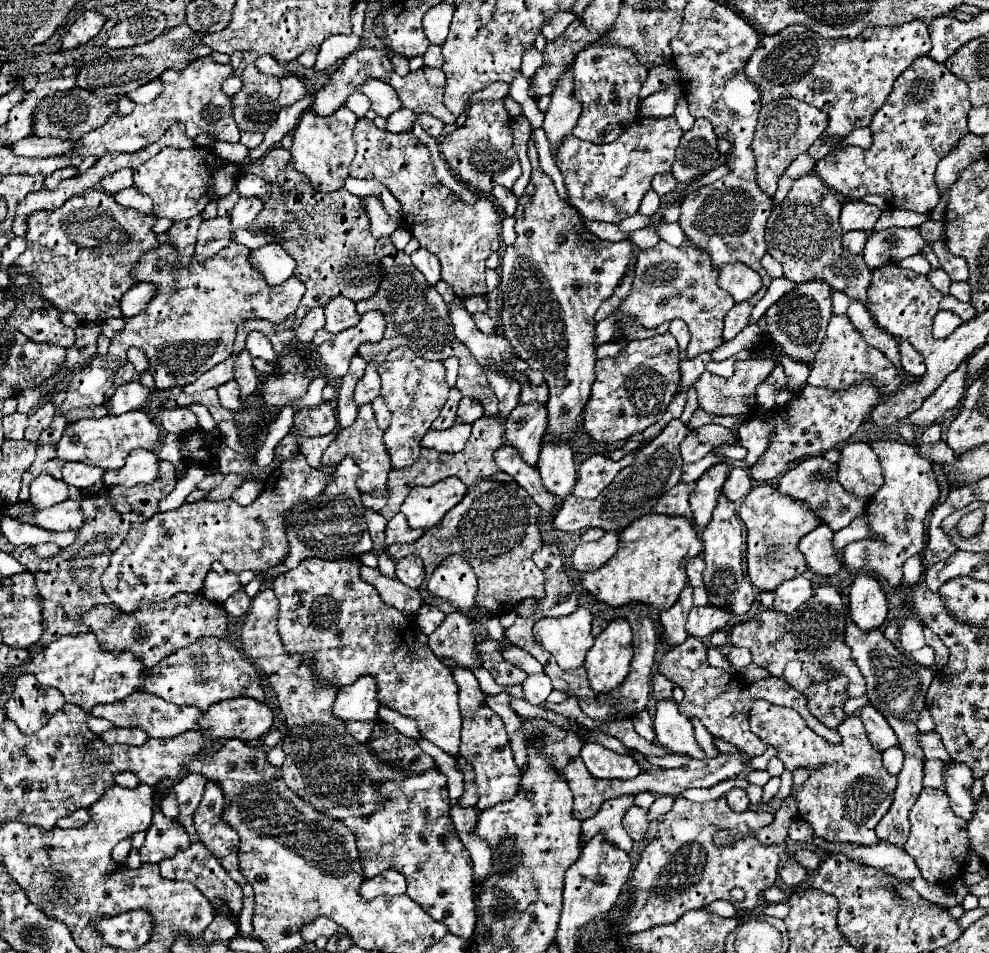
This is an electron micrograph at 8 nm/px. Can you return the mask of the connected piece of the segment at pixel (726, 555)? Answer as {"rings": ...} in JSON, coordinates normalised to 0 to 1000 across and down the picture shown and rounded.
{"rings":[[[731,518],[721,535],[719,548],[709,558],[711,586],[715,596],[711,598],[711,611],[717,621],[717,634],[723,638],[737,638],[739,644],[749,646],[761,634],[761,615],[751,602],[749,581],[751,581],[751,550],[743,539],[743,529],[739,529]]]}

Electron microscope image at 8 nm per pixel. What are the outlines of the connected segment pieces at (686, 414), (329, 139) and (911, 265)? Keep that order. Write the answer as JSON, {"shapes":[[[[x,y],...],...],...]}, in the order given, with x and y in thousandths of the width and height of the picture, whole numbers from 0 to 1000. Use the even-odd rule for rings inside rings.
{"shapes":[[[[697,409],[695,413],[697,413],[697,418],[695,418],[695,426],[693,426],[691,434],[689,434],[689,443],[691,443],[693,447],[697,445],[697,441],[699,441],[699,437],[701,437],[701,432],[705,430],[705,413],[703,413],[703,409]]],[[[347,111],[331,124],[316,122],[314,115],[310,115],[304,122],[296,139],[294,162],[296,162],[298,176],[312,187],[319,199],[337,201],[337,199],[347,197],[347,191],[353,185],[353,174],[359,164],[359,151],[357,151],[359,128],[361,128],[361,122],[353,113],[347,113]]],[[[925,267],[925,269],[917,271],[917,273],[911,273],[911,275],[909,275],[909,279],[911,279],[911,281],[925,283],[927,288],[937,288],[937,285],[941,283],[941,277],[939,277],[931,267]]]]}

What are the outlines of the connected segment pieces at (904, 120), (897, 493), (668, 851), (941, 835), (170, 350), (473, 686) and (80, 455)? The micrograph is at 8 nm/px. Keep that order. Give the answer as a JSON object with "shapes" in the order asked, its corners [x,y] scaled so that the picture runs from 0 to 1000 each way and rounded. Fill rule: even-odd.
{"shapes":[[[[931,59],[905,84],[903,97],[883,122],[881,155],[852,153],[830,166],[824,180],[840,199],[854,208],[869,210],[875,204],[891,204],[901,218],[923,220],[929,225],[941,222],[949,212],[945,176],[949,168],[980,141],[978,120],[982,107],[978,99],[978,88],[962,78],[956,67]]],[[[883,464],[883,472],[891,485],[895,508],[893,512],[877,527],[879,552],[885,558],[885,565],[862,569],[852,577],[852,592],[858,598],[881,598],[887,600],[901,615],[909,615],[913,609],[913,592],[925,579],[935,575],[935,544],[949,525],[949,510],[941,493],[941,485],[929,478],[927,468],[915,464]]],[[[689,835],[683,837],[680,848],[670,854],[666,858],[666,875],[662,881],[658,881],[652,890],[652,894],[648,896],[648,902],[644,907],[644,911],[638,917],[638,923],[634,925],[634,934],[636,934],[636,942],[640,944],[636,957],[632,963],[628,963],[630,976],[632,978],[650,978],[656,976],[660,972],[666,970],[680,970],[685,967],[695,955],[703,955],[703,953],[711,953],[717,951],[723,944],[735,944],[739,946],[745,955],[761,955],[769,936],[780,932],[786,919],[786,909],[788,909],[788,898],[794,894],[794,884],[786,886],[786,888],[771,888],[765,879],[757,877],[757,871],[761,869],[769,869],[769,867],[778,867],[784,860],[784,854],[774,854],[774,852],[741,852],[735,846],[735,839],[729,835],[725,839],[719,842],[697,842]],[[725,871],[739,871],[739,873],[749,873],[753,875],[749,881],[745,881],[739,888],[729,888],[725,890],[721,886],[721,877],[725,875]],[[741,932],[751,932],[753,934],[753,944],[745,946],[743,942],[739,942],[739,934]]],[[[933,827],[927,842],[919,850],[919,860],[921,877],[915,886],[915,894],[925,902],[937,925],[960,932],[962,923],[976,915],[976,898],[980,894],[978,863],[962,852],[953,827]]],[[[238,254],[205,277],[195,269],[189,279],[181,279],[177,271],[177,260],[170,255],[141,271],[132,290],[141,296],[155,296],[157,311],[143,329],[126,336],[124,346],[112,355],[108,374],[96,374],[72,397],[62,432],[68,434],[72,428],[104,424],[108,407],[114,405],[116,390],[128,380],[128,365],[143,365],[151,380],[159,380],[159,409],[193,403],[236,371],[238,346],[246,336],[266,334],[282,340],[298,329],[308,308],[308,298],[302,292],[292,292],[284,300],[272,302],[262,285],[254,281],[252,262]]],[[[458,701],[458,711],[464,720],[464,743],[468,751],[468,766],[466,766],[466,793],[478,802],[482,812],[482,827],[484,827],[484,850],[498,848],[505,842],[517,839],[525,831],[525,806],[519,797],[519,789],[515,783],[515,772],[511,768],[509,756],[492,741],[490,728],[484,722],[482,711],[476,703]]],[[[143,430],[126,432],[122,437],[106,437],[102,441],[90,439],[68,445],[68,451],[58,466],[58,478],[68,485],[76,483],[76,485],[86,485],[90,489],[100,489],[104,493],[118,493],[126,487],[130,474],[137,470],[147,470],[147,472],[163,470],[161,449]]]]}

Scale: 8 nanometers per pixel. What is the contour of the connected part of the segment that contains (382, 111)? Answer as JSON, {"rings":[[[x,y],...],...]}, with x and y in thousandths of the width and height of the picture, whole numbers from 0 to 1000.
{"rings":[[[371,84],[363,97],[367,97],[373,105],[375,105],[375,113],[381,118],[381,122],[385,124],[393,124],[393,120],[397,120],[399,115],[405,113],[403,103],[399,101],[399,94],[395,90],[391,90],[391,86],[385,84]]]}

